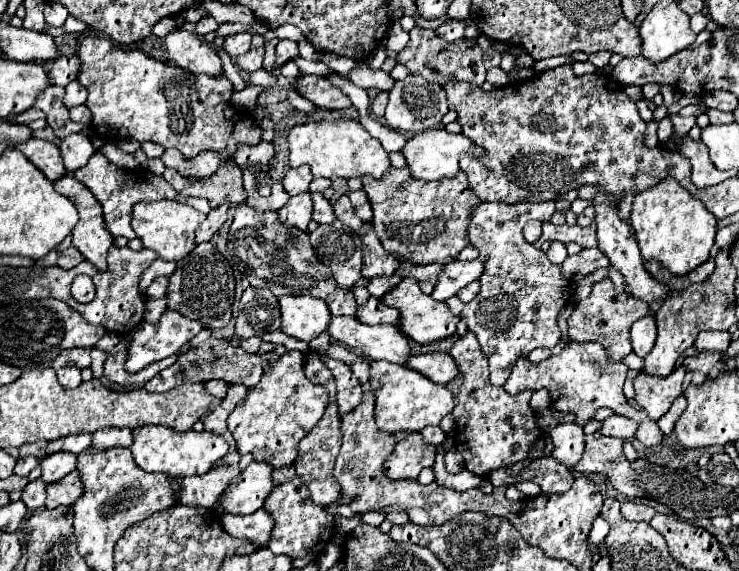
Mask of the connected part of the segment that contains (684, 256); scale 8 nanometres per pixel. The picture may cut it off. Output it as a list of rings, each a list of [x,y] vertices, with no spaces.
[[[667,178],[633,198],[631,224],[643,260],[657,260],[673,276],[685,276],[701,266],[709,258],[717,232],[717,218],[673,178]]]

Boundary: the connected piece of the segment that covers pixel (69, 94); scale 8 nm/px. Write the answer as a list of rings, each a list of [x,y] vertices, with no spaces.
[[[73,80],[73,82],[65,88],[65,98],[63,98],[63,102],[67,104],[67,108],[71,108],[71,106],[85,104],[85,100],[87,100],[85,88],[83,88],[77,80]]]

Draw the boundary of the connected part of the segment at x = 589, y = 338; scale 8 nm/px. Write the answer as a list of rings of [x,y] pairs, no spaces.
[[[603,278],[593,286],[587,298],[579,300],[577,308],[569,316],[569,338],[573,342],[599,342],[607,350],[609,360],[619,362],[623,356],[631,352],[631,338],[629,338],[631,324],[647,314],[649,314],[649,304],[629,294],[619,294],[613,282],[609,278]]]

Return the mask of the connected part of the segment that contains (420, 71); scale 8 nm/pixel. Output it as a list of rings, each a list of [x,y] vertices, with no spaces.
[[[413,28],[411,32],[411,40],[409,44],[397,54],[397,62],[407,66],[411,74],[415,76],[423,76],[429,82],[437,82],[437,84],[447,84],[449,80],[461,80],[461,82],[469,82],[469,84],[477,84],[481,86],[485,82],[485,66],[483,66],[483,52],[481,48],[463,38],[457,42],[447,42],[443,38],[439,38],[433,30],[423,30],[423,28]]]

